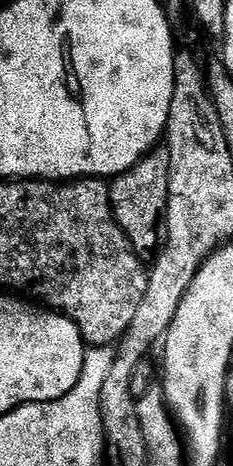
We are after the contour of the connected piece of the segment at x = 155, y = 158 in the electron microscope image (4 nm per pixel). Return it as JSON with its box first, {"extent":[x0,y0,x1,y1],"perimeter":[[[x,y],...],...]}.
{"extent":[109,150,169,258],"perimeter":[[[165,150],[147,153],[125,175],[112,177],[109,184],[109,203],[113,206],[115,222],[142,258],[152,257],[163,243],[163,221],[168,197],[169,154]]]}

